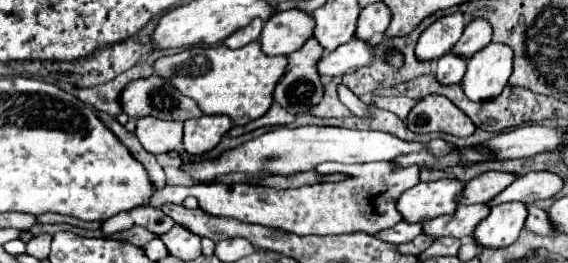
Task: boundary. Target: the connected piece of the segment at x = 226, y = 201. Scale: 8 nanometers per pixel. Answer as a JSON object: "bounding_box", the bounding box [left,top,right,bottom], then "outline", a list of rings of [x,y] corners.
{"bounding_box":[148,163,420,235],"outline":[[[324,163],[316,169],[320,175],[344,173],[348,179],[340,183],[314,183],[298,189],[276,191],[270,187],[252,187],[246,183],[212,183],[212,185],[165,185],[151,197],[148,207],[161,207],[164,203],[181,205],[186,197],[196,197],[204,213],[212,217],[232,217],[244,223],[256,223],[270,229],[280,229],[298,235],[338,235],[364,231],[374,235],[390,225],[402,221],[396,211],[396,199],[420,181],[419,167],[398,169],[392,163],[364,163],[364,165],[338,165]]]}

